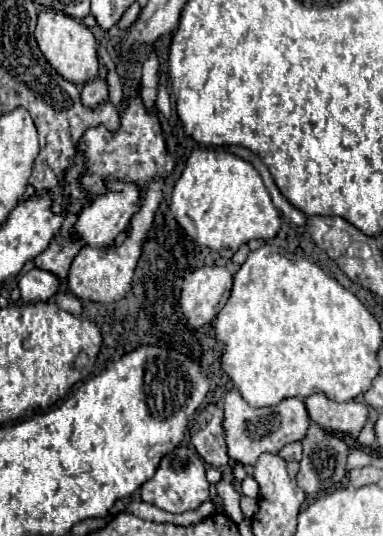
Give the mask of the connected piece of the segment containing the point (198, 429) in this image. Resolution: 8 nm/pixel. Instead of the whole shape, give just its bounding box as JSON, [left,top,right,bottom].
[190,404,228,468]

